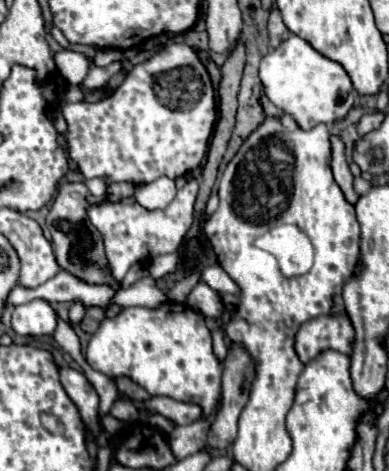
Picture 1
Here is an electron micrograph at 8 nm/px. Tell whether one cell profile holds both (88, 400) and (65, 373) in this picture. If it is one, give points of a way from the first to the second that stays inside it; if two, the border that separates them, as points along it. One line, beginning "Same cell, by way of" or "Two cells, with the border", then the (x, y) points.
Same cell, by way of (85, 404), (68, 386)

